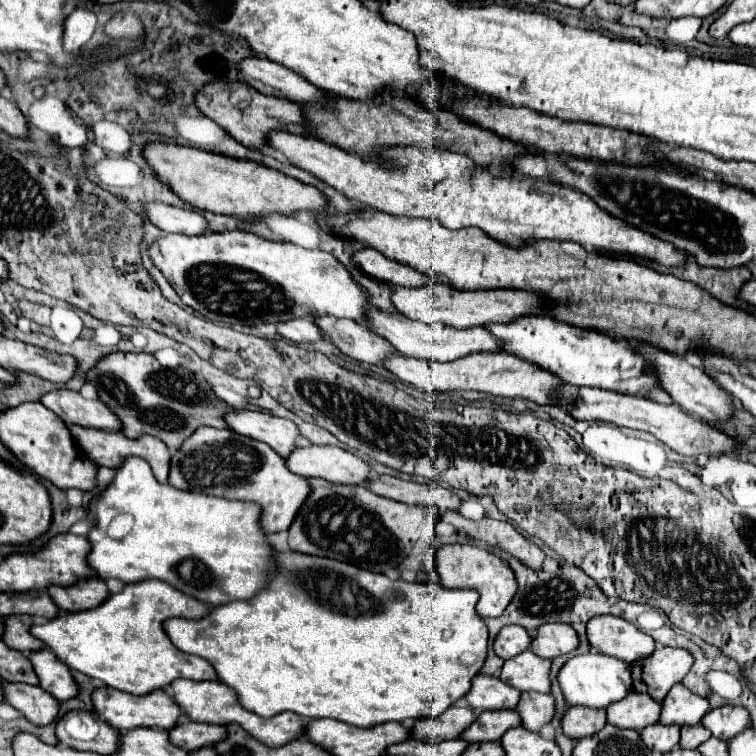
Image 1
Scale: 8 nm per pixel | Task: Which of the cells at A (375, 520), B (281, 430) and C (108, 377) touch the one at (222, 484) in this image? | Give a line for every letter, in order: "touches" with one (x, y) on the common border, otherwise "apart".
A: touches (302, 503)
B: touches (260, 441)
C: touches (195, 430)

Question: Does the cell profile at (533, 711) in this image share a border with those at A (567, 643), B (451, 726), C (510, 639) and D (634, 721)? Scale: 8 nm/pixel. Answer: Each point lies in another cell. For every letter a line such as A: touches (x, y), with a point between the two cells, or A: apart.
A: apart
B: apart
C: apart
D: apart

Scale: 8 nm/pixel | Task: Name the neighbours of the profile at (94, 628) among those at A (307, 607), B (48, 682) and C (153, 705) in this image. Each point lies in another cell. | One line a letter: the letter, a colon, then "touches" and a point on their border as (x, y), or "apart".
A: touches (186, 652)
B: touches (58, 658)
C: touches (130, 692)

